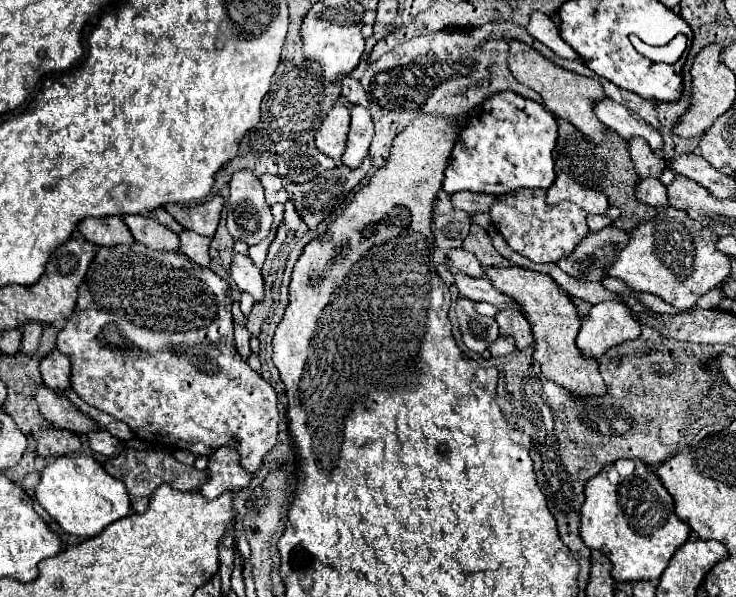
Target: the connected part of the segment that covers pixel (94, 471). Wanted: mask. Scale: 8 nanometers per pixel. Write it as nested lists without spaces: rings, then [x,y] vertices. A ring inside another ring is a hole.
[[[66,455],[48,463],[36,487],[36,499],[64,531],[78,537],[94,537],[106,525],[130,515],[130,497],[124,483],[108,475],[102,463],[88,455]]]

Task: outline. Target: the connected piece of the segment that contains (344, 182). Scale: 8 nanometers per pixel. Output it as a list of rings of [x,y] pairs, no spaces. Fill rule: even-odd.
[[[366,157],[364,159],[364,163],[358,167],[358,169],[348,169],[348,167],[336,167],[336,169],[332,169],[332,171],[324,171],[324,173],[320,173],[316,179],[312,179],[312,181],[308,181],[308,183],[302,183],[302,185],[286,185],[286,191],[288,191],[288,195],[290,195],[290,201],[294,203],[294,207],[296,207],[296,213],[302,217],[302,221],[310,227],[310,229],[316,229],[326,217],[328,217],[328,213],[332,213],[332,211],[336,211],[340,205],[342,205],[342,201],[346,199],[346,195],[360,183],[360,179],[368,173],[368,169],[370,169],[370,165],[372,165],[372,161],[370,161],[370,157]]]

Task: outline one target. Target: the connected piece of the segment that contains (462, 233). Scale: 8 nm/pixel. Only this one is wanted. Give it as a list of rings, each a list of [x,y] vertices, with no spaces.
[[[452,209],[446,215],[436,215],[434,217],[436,245],[442,249],[462,247],[462,241],[468,235],[468,227],[470,227],[470,215],[460,209]]]

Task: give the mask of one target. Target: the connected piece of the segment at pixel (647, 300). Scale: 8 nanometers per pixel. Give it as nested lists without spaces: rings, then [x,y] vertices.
[[[634,293],[634,297],[642,305],[646,305],[648,309],[652,309],[652,311],[658,311],[658,313],[674,313],[674,307],[668,305],[668,303],[664,303],[660,297],[654,297],[654,295],[646,295],[644,297],[644,293]]]

